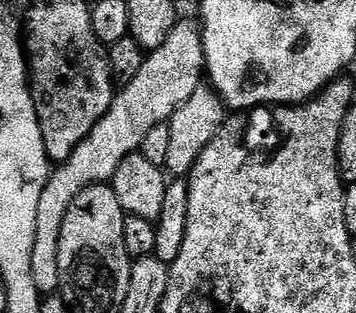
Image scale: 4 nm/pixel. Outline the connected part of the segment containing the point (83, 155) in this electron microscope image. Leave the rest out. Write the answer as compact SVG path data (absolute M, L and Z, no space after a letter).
M178 19L171 34L167 34L167 42L163 42L163 46L152 49L146 55L143 70L139 70L139 78L134 78L114 95L111 110L107 110L107 114L103 114L103 118L97 123L95 130L91 130L91 134L79 144L75 154L65 164L58 164L50 171L47 186L43 186L43 194L39 197L39 210L35 217L35 250L31 250L31 278L35 278L38 293L53 294L61 287L59 230L63 230L63 218L67 214L71 202L75 202L75 198L79 198L79 194L83 194L83 190L87 190L91 186L109 184L115 170L119 170L119 166L123 166L125 159L132 152L141 151L143 138L147 138L147 134L151 134L151 130L155 130L155 126L169 121L175 114L175 110L179 106L183 106L183 102L187 102L187 98L191 98L191 94L195 94L197 88L202 87L205 75L205 47L201 37L201 25L196 19Z

